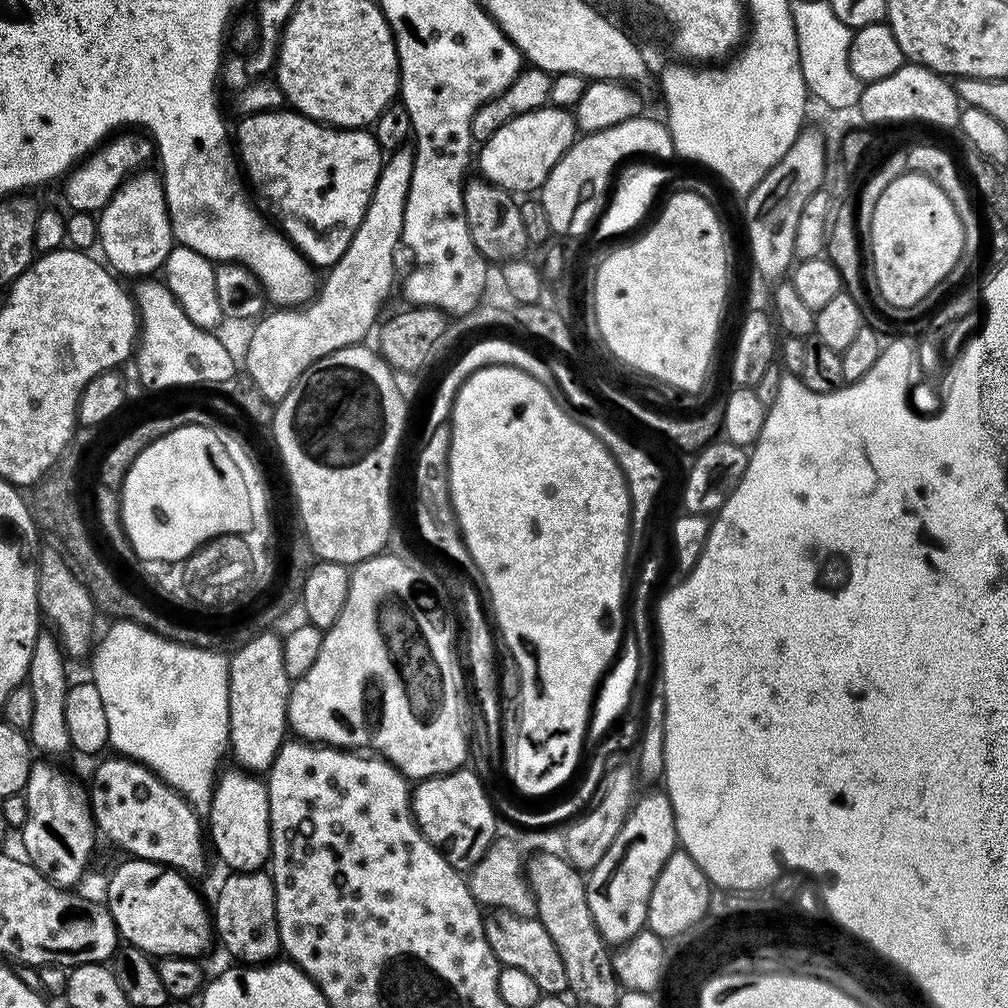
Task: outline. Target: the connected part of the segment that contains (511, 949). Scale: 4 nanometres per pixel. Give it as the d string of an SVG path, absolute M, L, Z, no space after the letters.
M492 910L484 916L484 933L501 965L505 968L522 970L529 978L534 978L540 993L545 996L560 996L568 992L566 966L562 966L562 954L558 954L554 938L546 934L539 920L518 917L503 910Z

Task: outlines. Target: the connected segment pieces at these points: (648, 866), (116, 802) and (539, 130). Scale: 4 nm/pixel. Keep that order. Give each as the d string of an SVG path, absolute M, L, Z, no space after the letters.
M663 791L648 792L631 805L631 811L625 824L618 830L602 860L587 873L584 889L586 902L594 920L594 926L600 931L600 937L609 946L625 944L630 938L645 931L650 906L650 890L666 858L677 851L676 823L674 813Z
M127 758L104 760L96 768L90 784L90 807L92 819L99 835L113 840L129 857L137 860L153 860L174 868L178 872L193 874L204 868L204 848L206 852L206 832L200 829L197 809L193 808L179 793L168 787L152 770Z
M545 106L535 108L533 112L523 112L479 145L479 175L513 194L535 193L544 187L546 178L554 170L556 163L563 159L565 152L577 139L578 121L571 111Z

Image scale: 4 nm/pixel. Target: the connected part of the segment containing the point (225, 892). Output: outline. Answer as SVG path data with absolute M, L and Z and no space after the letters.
M267 871L232 872L220 884L214 908L214 936L224 943L233 961L255 966L277 959L281 951L274 882Z

